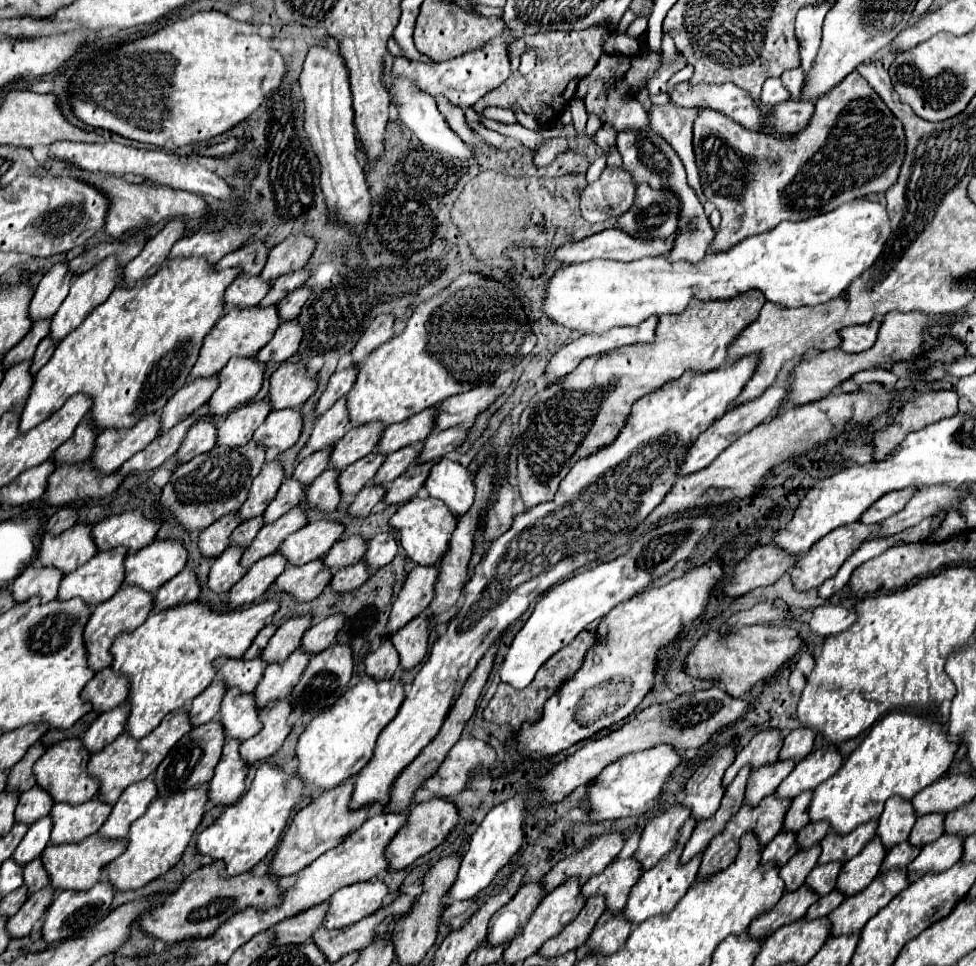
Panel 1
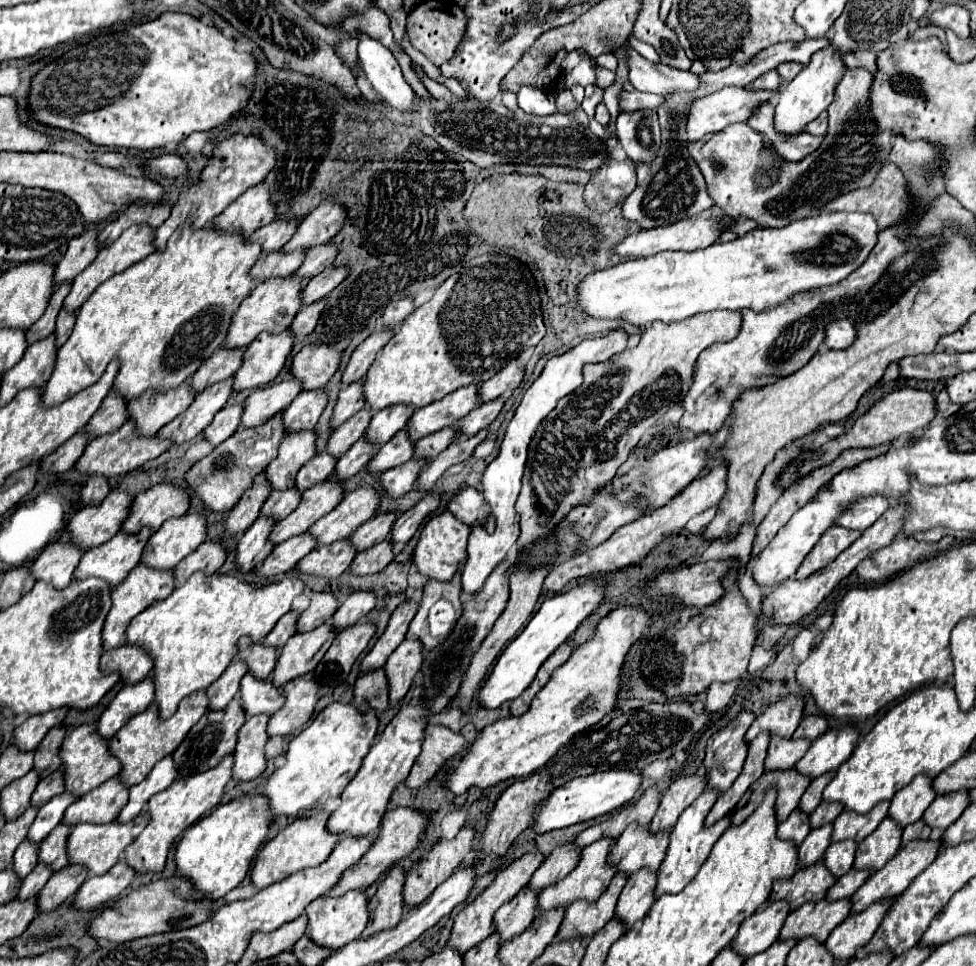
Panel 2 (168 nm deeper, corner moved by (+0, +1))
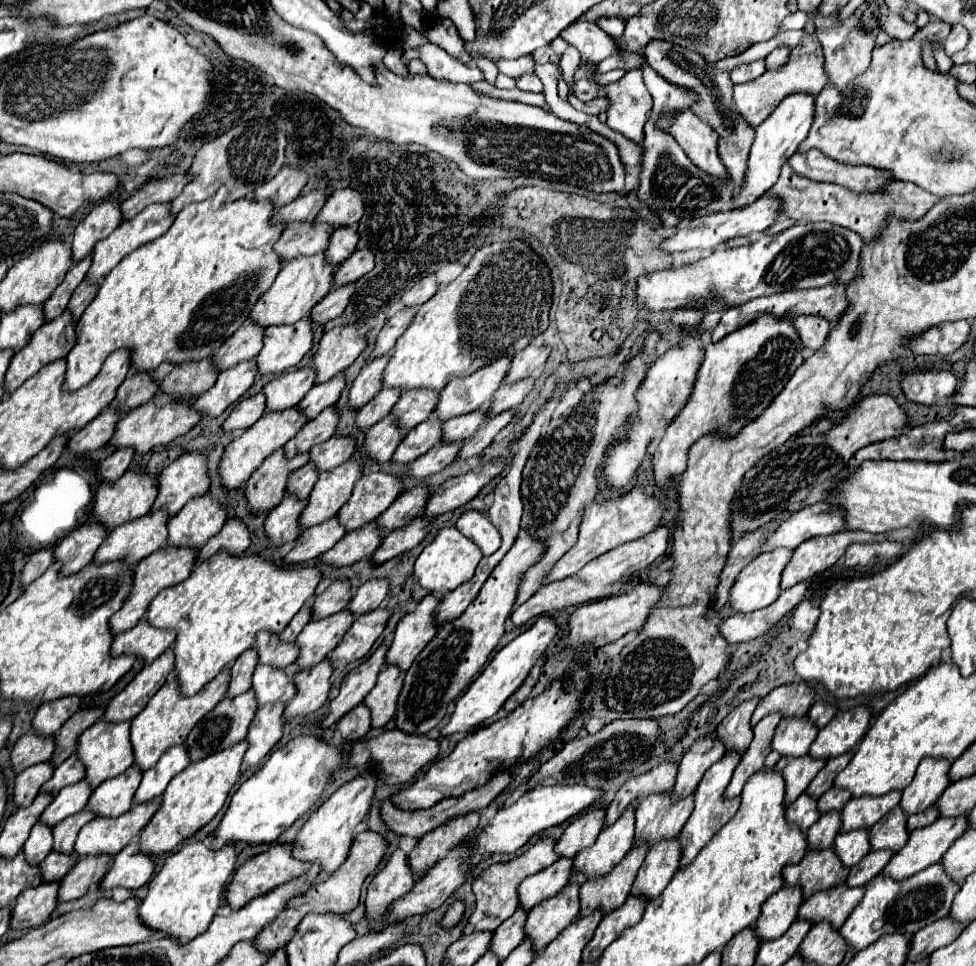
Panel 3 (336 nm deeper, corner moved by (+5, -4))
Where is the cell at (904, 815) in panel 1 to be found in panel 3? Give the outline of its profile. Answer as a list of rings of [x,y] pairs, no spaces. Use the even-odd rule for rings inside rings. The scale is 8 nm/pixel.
[[[925,759],[925,763],[917,767],[917,775],[913,783],[905,787],[899,803],[907,817],[921,813],[937,803],[937,799],[949,785],[949,767],[951,763],[945,763],[945,759]]]

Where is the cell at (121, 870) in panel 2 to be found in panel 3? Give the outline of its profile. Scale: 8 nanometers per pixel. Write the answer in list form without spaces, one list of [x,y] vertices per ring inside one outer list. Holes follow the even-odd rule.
[[[133,839],[115,859],[113,867],[107,871],[107,875],[101,879],[99,889],[111,891],[115,887],[123,887],[129,891],[139,889],[145,885],[155,869],[155,861],[139,851],[137,841]]]

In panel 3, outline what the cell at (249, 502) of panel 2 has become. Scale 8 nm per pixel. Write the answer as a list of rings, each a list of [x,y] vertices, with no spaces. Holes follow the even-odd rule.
[[[283,449],[271,453],[247,481],[245,499],[247,499],[249,513],[259,515],[279,505],[285,495],[285,477],[289,477],[289,471],[299,469],[307,461],[309,461],[307,453],[297,455],[291,461],[285,459]]]

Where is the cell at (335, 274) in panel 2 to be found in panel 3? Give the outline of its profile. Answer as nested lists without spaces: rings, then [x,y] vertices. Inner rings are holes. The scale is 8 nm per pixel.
[[[355,251],[345,263],[341,263],[333,273],[333,287],[343,287],[347,283],[355,283],[359,277],[373,269],[373,253],[371,251]]]

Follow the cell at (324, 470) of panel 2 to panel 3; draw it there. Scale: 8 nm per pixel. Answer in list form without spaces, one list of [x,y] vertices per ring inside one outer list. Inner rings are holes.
[[[331,437],[309,451],[309,463],[315,465],[319,473],[333,471],[341,463],[349,461],[355,451],[355,441],[351,437]]]

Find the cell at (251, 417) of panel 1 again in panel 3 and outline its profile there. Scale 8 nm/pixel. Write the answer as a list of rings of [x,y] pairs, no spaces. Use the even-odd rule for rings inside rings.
[[[311,367],[281,373],[263,387],[265,413],[297,407],[297,403],[307,395],[307,391],[313,385],[315,385],[315,371]]]

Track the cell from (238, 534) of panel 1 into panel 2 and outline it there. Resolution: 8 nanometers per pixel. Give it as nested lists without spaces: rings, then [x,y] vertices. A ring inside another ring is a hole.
[[[294,486],[290,490],[274,490],[264,504],[262,516],[274,516],[274,518],[282,520],[296,510],[300,500],[302,500],[302,492],[294,490]]]

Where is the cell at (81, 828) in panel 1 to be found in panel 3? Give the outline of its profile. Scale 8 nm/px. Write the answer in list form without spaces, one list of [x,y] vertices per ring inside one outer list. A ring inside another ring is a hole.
[[[129,767],[129,771],[101,783],[89,797],[85,809],[95,813],[97,817],[119,817],[129,811],[131,799],[139,787],[141,771],[137,767]]]

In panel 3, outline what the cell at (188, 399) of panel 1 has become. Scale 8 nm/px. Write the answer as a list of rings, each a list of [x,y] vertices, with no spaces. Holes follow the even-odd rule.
[[[245,321],[241,325],[241,331],[237,331],[237,335],[229,337],[219,347],[219,351],[211,357],[215,369],[225,371],[225,369],[239,365],[241,361],[255,359],[257,351],[261,351],[261,335],[263,335],[261,327]]]

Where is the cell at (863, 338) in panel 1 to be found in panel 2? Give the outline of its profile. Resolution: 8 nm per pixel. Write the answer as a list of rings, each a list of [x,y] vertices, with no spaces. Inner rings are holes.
[[[840,318],[836,322],[830,322],[830,326],[826,326],[824,346],[832,350],[844,350],[854,342],[854,338],[856,338],[856,330],[852,322],[848,318]]]

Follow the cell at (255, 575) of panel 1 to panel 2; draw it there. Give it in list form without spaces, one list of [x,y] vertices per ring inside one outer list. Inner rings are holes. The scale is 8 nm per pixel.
[[[304,532],[304,534],[298,534],[282,544],[278,544],[274,548],[274,554],[270,554],[262,566],[256,568],[256,572],[264,578],[268,576],[276,576],[276,574],[284,574],[286,570],[294,568],[296,562],[300,562],[306,554],[310,554],[310,550],[314,550],[318,546],[318,540],[310,534],[310,532]]]

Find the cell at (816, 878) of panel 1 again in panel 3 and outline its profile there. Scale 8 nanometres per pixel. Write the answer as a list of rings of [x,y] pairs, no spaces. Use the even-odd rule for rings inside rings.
[[[865,829],[839,833],[833,843],[835,855],[841,859],[843,867],[857,865],[869,853],[869,835]]]

